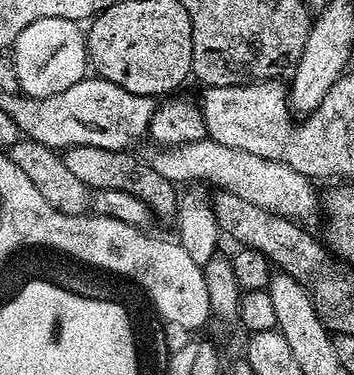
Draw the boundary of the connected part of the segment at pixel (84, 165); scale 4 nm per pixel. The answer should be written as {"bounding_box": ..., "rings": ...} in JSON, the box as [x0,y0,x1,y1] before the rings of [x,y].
{"bounding_box":[60,145,179,218],"rings":[[[76,145],[64,150],[60,154],[63,167],[79,179],[90,190],[114,189],[115,191],[127,191],[127,195],[135,195],[147,203],[150,214],[154,218],[172,218],[177,211],[179,193],[174,182],[163,179],[163,175],[155,172],[144,160],[136,161],[132,152],[123,149],[108,149],[107,147],[83,147]]]}

